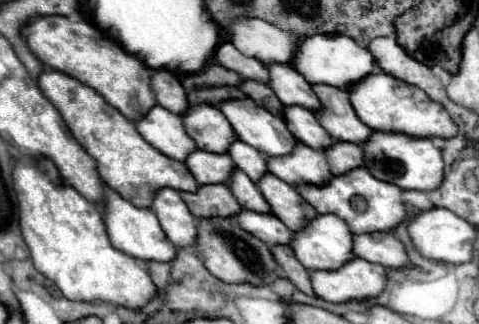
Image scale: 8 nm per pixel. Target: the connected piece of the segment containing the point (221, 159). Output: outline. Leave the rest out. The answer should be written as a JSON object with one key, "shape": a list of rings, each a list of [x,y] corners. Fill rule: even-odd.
{"shape":[[[206,150],[190,152],[184,164],[198,184],[222,184],[228,180],[230,170],[234,168],[234,162],[228,154],[216,154]]]}

